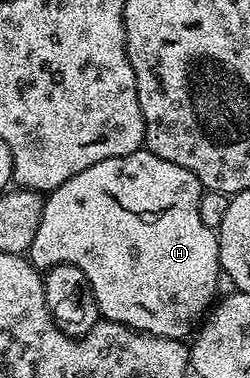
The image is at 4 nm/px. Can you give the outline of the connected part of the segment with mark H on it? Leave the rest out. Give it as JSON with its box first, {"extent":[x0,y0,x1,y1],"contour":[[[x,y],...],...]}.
{"extent":[26,148,221,339],"contour":[[[147,148],[135,150],[130,156],[118,156],[110,160],[102,160],[98,164],[90,164],[86,172],[78,172],[78,176],[70,176],[66,184],[62,184],[45,197],[42,224],[38,224],[38,236],[34,236],[34,244],[28,250],[26,257],[41,272],[47,272],[50,267],[58,264],[74,264],[74,268],[82,268],[86,280],[90,280],[90,288],[96,307],[100,310],[101,319],[129,326],[130,329],[138,330],[141,334],[152,334],[155,338],[187,339],[187,334],[191,335],[209,313],[217,297],[215,284],[221,272],[220,240],[217,231],[206,228],[206,224],[202,224],[198,216],[201,193],[202,187],[194,172],[186,172],[186,168],[178,168],[178,164],[170,164],[170,160],[162,160]]]}

